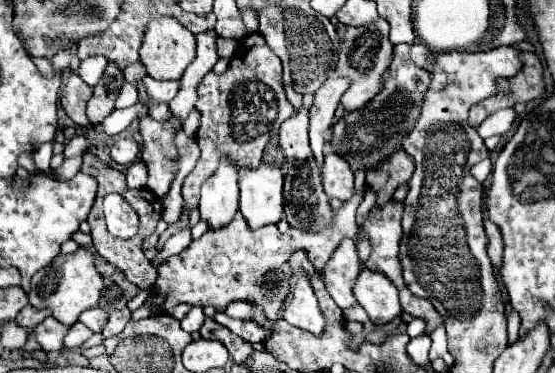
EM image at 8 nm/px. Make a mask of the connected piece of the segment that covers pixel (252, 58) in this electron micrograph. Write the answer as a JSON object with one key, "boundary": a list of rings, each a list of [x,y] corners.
{"boundary":[[[251,33],[241,39],[235,55],[229,61],[229,69],[223,75],[207,73],[197,87],[195,107],[201,111],[201,127],[195,135],[201,149],[201,157],[195,169],[183,181],[183,199],[185,211],[179,223],[169,225],[169,229],[159,237],[157,249],[163,247],[163,241],[175,231],[189,227],[189,211],[199,201],[201,183],[215,173],[219,165],[219,155],[227,153],[239,167],[257,167],[265,145],[273,135],[277,135],[279,125],[293,115],[293,105],[287,101],[287,95],[281,85],[281,59],[269,49],[265,39],[259,33]]]}

